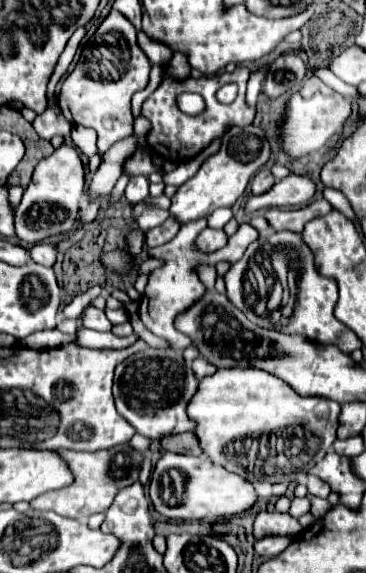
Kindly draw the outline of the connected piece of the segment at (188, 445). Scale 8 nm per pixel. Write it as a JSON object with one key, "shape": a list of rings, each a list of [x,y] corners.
{"shape":[[[191,432],[163,438],[163,440],[161,440],[161,448],[163,448],[165,452],[179,452],[179,454],[191,454],[191,456],[201,454],[199,444],[195,442],[195,436],[193,436]]]}

